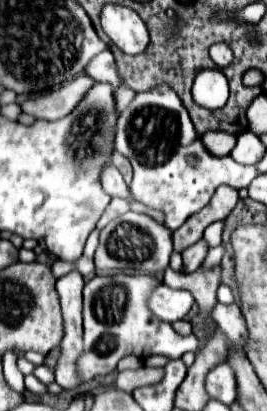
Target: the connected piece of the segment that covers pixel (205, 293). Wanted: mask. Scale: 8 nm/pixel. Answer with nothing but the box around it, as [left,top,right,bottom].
[163,266,221,326]

